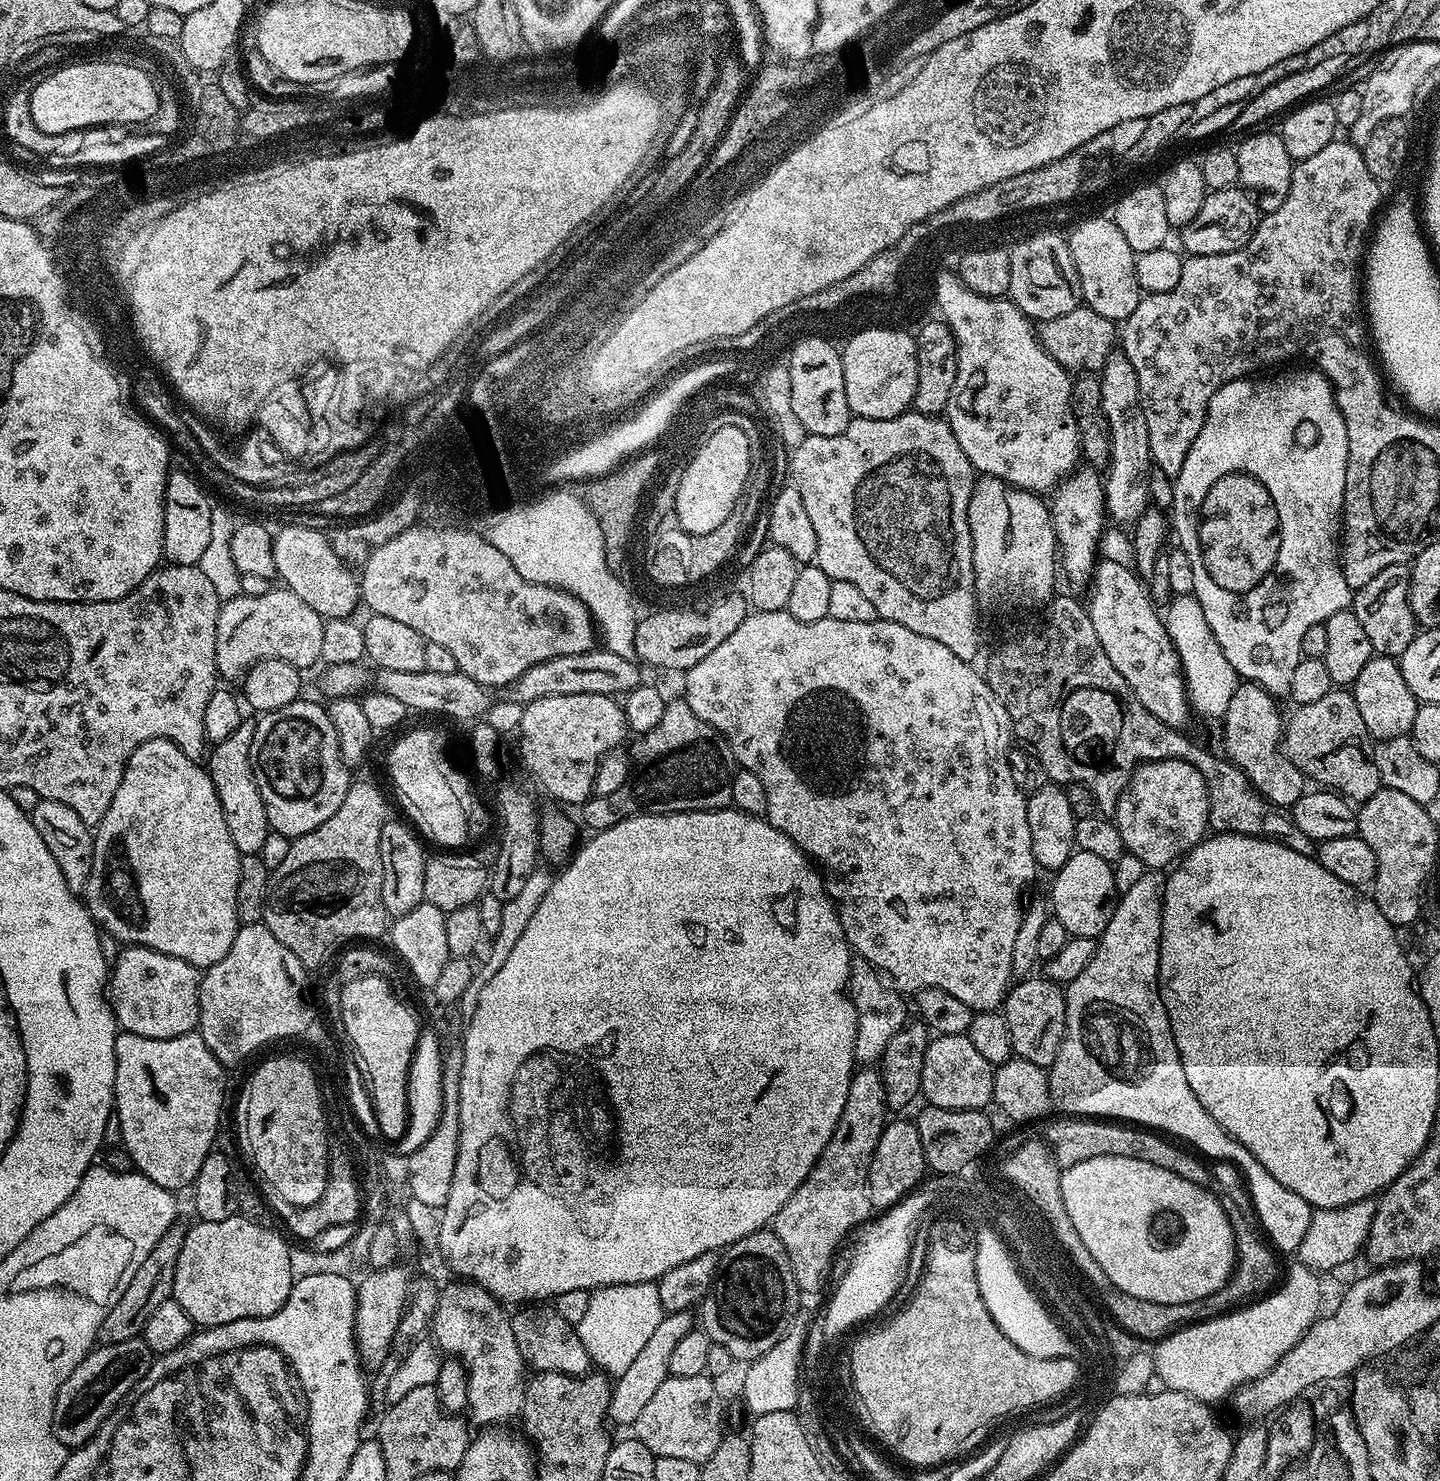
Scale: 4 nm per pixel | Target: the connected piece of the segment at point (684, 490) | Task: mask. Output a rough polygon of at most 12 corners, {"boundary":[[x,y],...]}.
{"boundary":[[726,426],[678,483],[675,523],[718,530],[746,486],[750,442]]}

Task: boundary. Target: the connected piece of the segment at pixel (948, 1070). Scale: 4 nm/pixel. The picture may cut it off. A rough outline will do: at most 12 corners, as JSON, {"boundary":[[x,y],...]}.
{"boundary":[[968,1035],[928,1041],[920,1096],[952,1111],[993,1103],[993,1065]]}

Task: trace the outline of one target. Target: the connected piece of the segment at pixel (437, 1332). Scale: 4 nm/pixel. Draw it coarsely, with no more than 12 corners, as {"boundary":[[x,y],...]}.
{"boundary":[[480,1284],[439,1289],[430,1336],[464,1365],[467,1415],[504,1426],[526,1363],[505,1305]]}

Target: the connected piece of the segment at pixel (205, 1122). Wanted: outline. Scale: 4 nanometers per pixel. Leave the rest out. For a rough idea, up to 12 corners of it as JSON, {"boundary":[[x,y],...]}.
{"boundary":[[199,1031],[116,1038],[135,1171],[187,1189],[213,1151],[225,1065]]}

